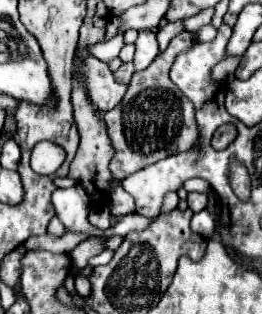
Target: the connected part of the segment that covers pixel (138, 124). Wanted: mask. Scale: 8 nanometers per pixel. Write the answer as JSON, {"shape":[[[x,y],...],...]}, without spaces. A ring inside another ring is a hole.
{"shape":[[[184,31],[176,35],[166,51],[162,51],[144,71],[138,71],[132,77],[120,105],[104,115],[108,137],[114,149],[114,155],[110,159],[110,171],[114,179],[122,181],[124,177],[144,169],[146,165],[152,165],[168,155],[190,151],[196,145],[198,123],[194,117],[192,101],[186,99],[186,95],[168,77],[176,55],[188,51],[188,47],[194,47],[194,33]]]}

